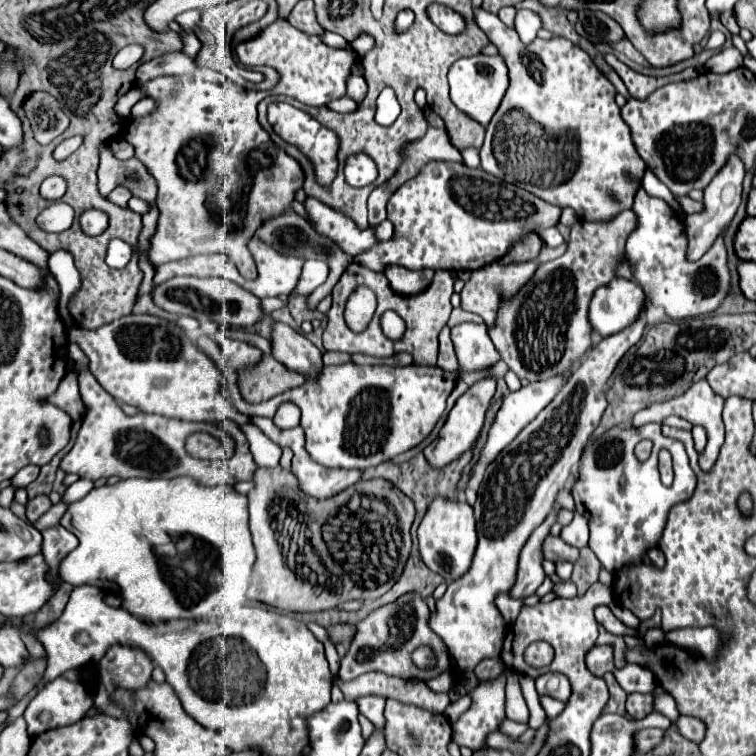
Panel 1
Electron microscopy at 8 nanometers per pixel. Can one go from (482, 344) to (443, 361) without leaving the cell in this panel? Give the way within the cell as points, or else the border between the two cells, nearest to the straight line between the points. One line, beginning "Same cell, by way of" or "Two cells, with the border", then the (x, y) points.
Two cells, with the border (451, 328), (451, 340), (454, 346), (454, 351), (456, 352), (458, 369)

